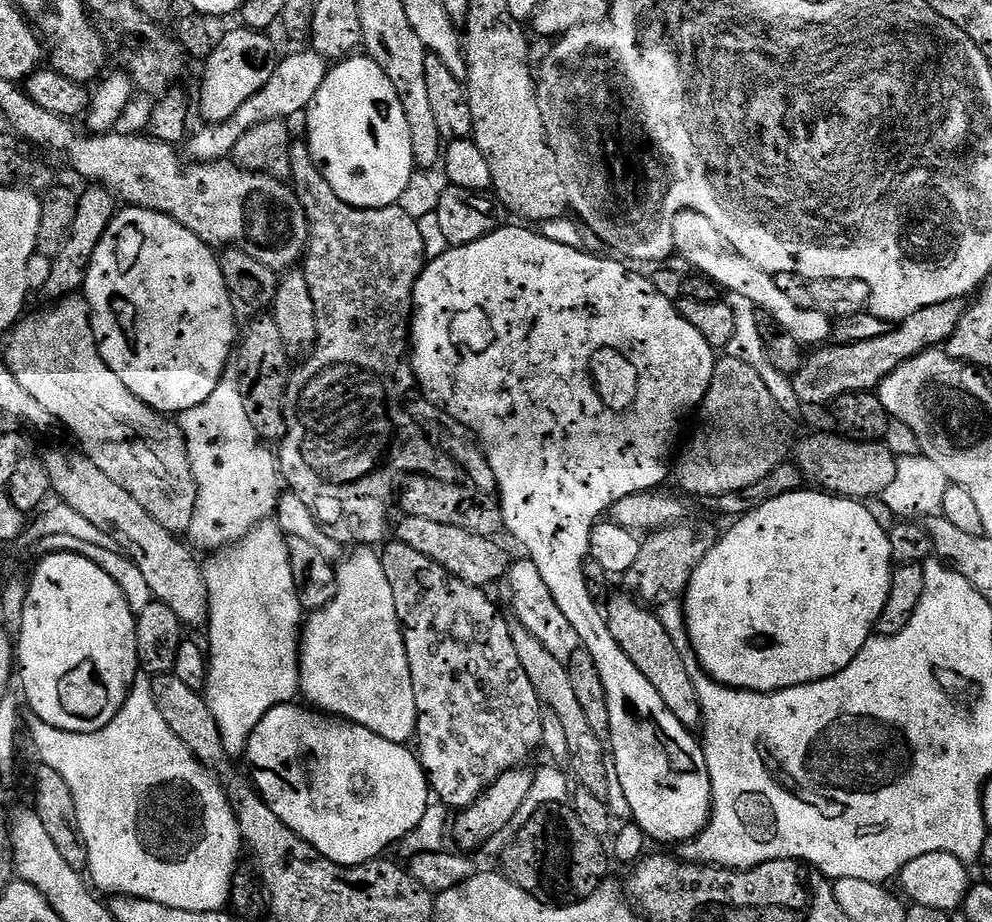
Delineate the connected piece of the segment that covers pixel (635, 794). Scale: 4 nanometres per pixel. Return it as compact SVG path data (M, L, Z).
M512 227L499 228L497 232L486 234L486 238L478 238L478 242L470 242L465 248L448 248L441 256L436 256L433 260L431 257L425 263L412 295L410 333L412 372L416 376L419 391L424 391L421 392L423 399L437 404L445 416L454 418L456 423L469 428L483 444L490 462L490 470L494 470L507 535L512 535L524 547L523 555L532 560L534 566L538 566L538 574L542 574L550 594L554 594L554 602L558 602L562 615L570 622L570 626L574 626L580 639L580 647L588 651L590 658L594 658L594 666L598 666L602 686L606 686L606 702L610 710L608 731L610 756L617 770L618 781L622 784L622 791L630 804L631 819L642 829L649 841L661 840L664 844L678 843L677 845L681 842L691 842L712 819L710 770L706 766L701 741L697 737L695 740L692 737L695 735L686 726L682 726L682 722L678 722L678 718L674 718L670 710L666 710L666 702L662 702L658 690L650 686L650 682L638 670L638 666L634 666L634 662L626 658L622 646L614 642L614 634L610 634L605 613L601 605L600 608L596 605L597 597L592 596L587 590L583 566L590 556L592 528L601 517L611 513L614 502L622 502L622 498L630 498L630 494L659 489L663 485L660 483L667 476L669 479L670 465L677 451L676 435L680 432L680 423L688 415L691 417L704 401L706 390L710 390L710 378L714 378L714 366L718 356L710 342L706 342L706 338L702 338L702 334L698 334L698 330L694 330L694 326L690 326L690 322L682 318L674 301L662 298L662 294L658 294L658 290L647 275L639 276L638 273L631 272L628 269L631 267L619 259L603 260L600 256L591 256L588 250L580 251L552 242L531 227Z

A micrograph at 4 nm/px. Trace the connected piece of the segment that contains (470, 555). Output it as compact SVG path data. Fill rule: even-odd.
M404 516L401 524L394 528L395 539L401 544L418 550L418 554L426 554L438 566L450 570L454 578L462 578L462 582L473 584L476 588L487 589L495 580L505 579L510 568L510 559L496 545L495 539L478 534L470 534L470 530L461 530L459 526L446 526L442 522L433 522L431 518L414 518Z

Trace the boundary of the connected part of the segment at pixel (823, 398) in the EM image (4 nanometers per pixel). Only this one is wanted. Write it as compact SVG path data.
M964 300L938 302L938 306L926 306L918 310L918 314L910 314L910 318L899 321L889 327L882 338L870 338L870 342L854 342L853 344L829 343L820 346L816 352L805 359L801 368L791 377L801 405L825 404L831 405L838 397L851 392L871 392L879 389L880 383L902 362L914 358L923 352L931 352L947 345L954 334L958 322L964 316L966 304Z

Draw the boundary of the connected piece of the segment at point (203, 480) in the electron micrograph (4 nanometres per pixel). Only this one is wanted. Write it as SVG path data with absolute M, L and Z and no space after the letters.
M235 367L225 370L218 386L214 386L214 394L202 406L179 413L178 423L198 490L194 518L186 533L187 543L200 554L231 548L259 524L275 517L276 504L282 495L277 453L268 449L271 447L256 432L250 418L246 418Z

